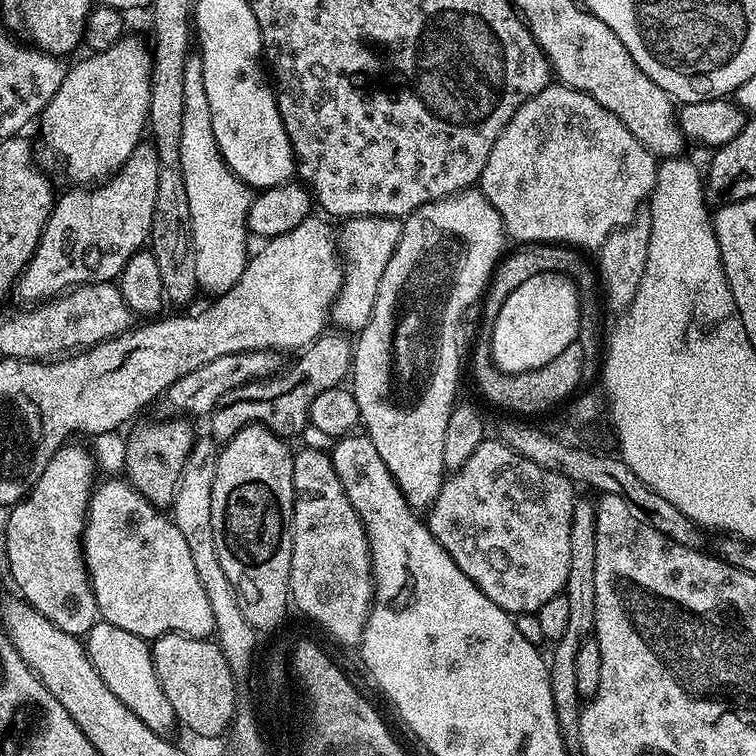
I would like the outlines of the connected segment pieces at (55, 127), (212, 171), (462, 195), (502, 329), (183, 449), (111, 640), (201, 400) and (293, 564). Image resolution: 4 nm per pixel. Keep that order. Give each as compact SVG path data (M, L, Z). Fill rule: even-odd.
M132 34L110 50L92 52L69 67L58 94L40 113L40 136L64 163L64 172L76 186L92 186L113 176L142 143L148 123L151 94L152 52Z
M189 55L184 70L180 169L182 182L186 182L186 198L190 198L194 254L198 258L198 285L211 294L223 294L236 285L238 278L242 278L242 270L248 265L250 233L246 221L254 192L228 169L218 150L212 129L210 102L206 102L206 94L202 90L204 79L199 55Z
M475 187L415 208L403 217L400 241L390 262L386 262L386 270L382 270L382 282L378 282L370 322L366 322L354 340L350 387L352 397L358 402L360 423L370 442L374 442L374 450L378 450L382 462L386 462L386 470L390 470L394 482L398 482L398 490L402 490L406 502L417 510L431 508L446 479L442 445L446 438L446 422L450 422L450 414L458 400L460 323L468 307L483 297L492 272L505 251L504 240L504 223L498 210L494 210ZM395 344L404 348L408 356L400 356L399 350L392 348Z
M539 272L534 278L526 278L514 294L502 302L502 310L498 310L498 318L490 325L492 333L492 362L501 372L515 374L538 370L538 366L546 366L558 354L566 351L570 345L577 343L580 335L580 293L576 284L560 272Z
M184 418L172 419L176 420L156 420L153 424L137 423L137 428L129 434L128 445L124 448L124 468L128 471L128 483L161 510L167 509L176 496L184 463L194 443L192 428L187 424L189 421Z
M98 622L88 631L86 647L94 670L98 670L102 682L110 686L118 702L134 710L134 714L138 714L138 718L142 718L142 722L146 722L146 726L154 730L154 734L171 737L171 732L178 728L178 721L174 706L170 706L170 698L166 698L166 690L162 690L162 682L158 682L149 641L138 634L130 634L130 630Z
M271 350L222 354L222 358L214 358L214 362L206 362L206 366L202 366L198 370L190 370L190 374L178 378L178 382L174 382L168 387L166 401L168 400L169 406L176 411L173 413L187 414L189 417L207 417L212 409L221 403L225 396L229 396L234 389L241 388L243 384L263 382L275 377L282 368L280 360L282 360L281 353Z
M301 447L294 455L294 494L296 501L292 504L292 557L290 558L290 600L293 605L296 604L313 620L316 624L321 624L334 639L340 644L359 645L364 627L368 621L368 614L372 610L372 601L374 599L374 585L372 582L372 558L368 550L368 535L364 529L364 523L358 518L350 498L346 498L346 490L342 490L342 482L332 465L331 455L327 451L319 452L313 448Z

